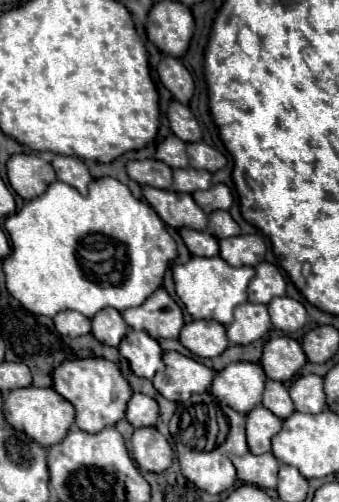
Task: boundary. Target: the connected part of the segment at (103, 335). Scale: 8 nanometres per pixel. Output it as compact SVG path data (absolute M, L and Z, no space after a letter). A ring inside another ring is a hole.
M104 308L92 318L92 334L104 346L118 346L126 330L128 330L126 322L114 308Z

